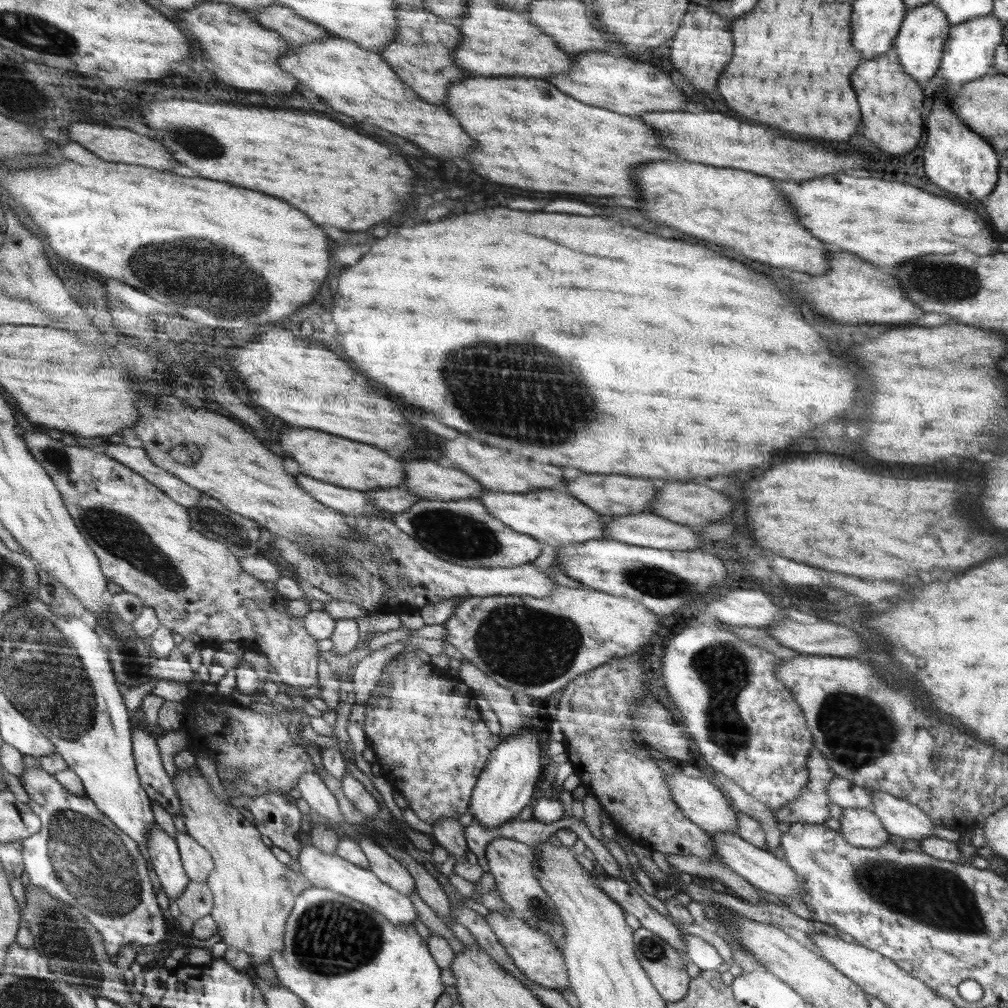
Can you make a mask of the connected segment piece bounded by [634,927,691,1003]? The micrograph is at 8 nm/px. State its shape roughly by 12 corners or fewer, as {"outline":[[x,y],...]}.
{"outline":[[644,927],[635,954],[668,1003],[687,996],[690,976],[671,943]]}

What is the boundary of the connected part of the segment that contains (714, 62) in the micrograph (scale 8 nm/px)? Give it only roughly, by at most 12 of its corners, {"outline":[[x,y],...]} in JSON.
{"outline":[[697,5],[670,39],[670,60],[712,90],[732,58],[730,22]]}

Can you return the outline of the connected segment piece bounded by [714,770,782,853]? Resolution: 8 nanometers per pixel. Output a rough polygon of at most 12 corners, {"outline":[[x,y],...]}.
{"outline":[[715,771],[715,783],[735,810],[755,818],[776,853],[782,833],[774,813],[742,787]]}

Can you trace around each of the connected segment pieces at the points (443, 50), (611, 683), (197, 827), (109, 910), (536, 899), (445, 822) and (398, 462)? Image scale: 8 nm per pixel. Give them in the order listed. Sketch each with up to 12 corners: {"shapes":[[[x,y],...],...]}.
{"shapes":[[[397,6],[397,37],[376,52],[406,86],[442,104],[462,82],[459,28]],[[630,656],[568,682],[555,717],[574,778],[651,852],[716,857],[628,716]],[[200,769],[171,781],[187,833],[214,859],[211,916],[246,972],[283,951],[312,884]],[[40,765],[24,868],[109,955],[168,940],[146,860]],[[533,846],[486,847],[500,900],[562,950],[559,909],[540,886]],[[443,818],[433,824],[436,844],[460,863],[469,851],[465,826]],[[291,426],[280,444],[305,475],[359,491],[405,484],[403,459]]]}

